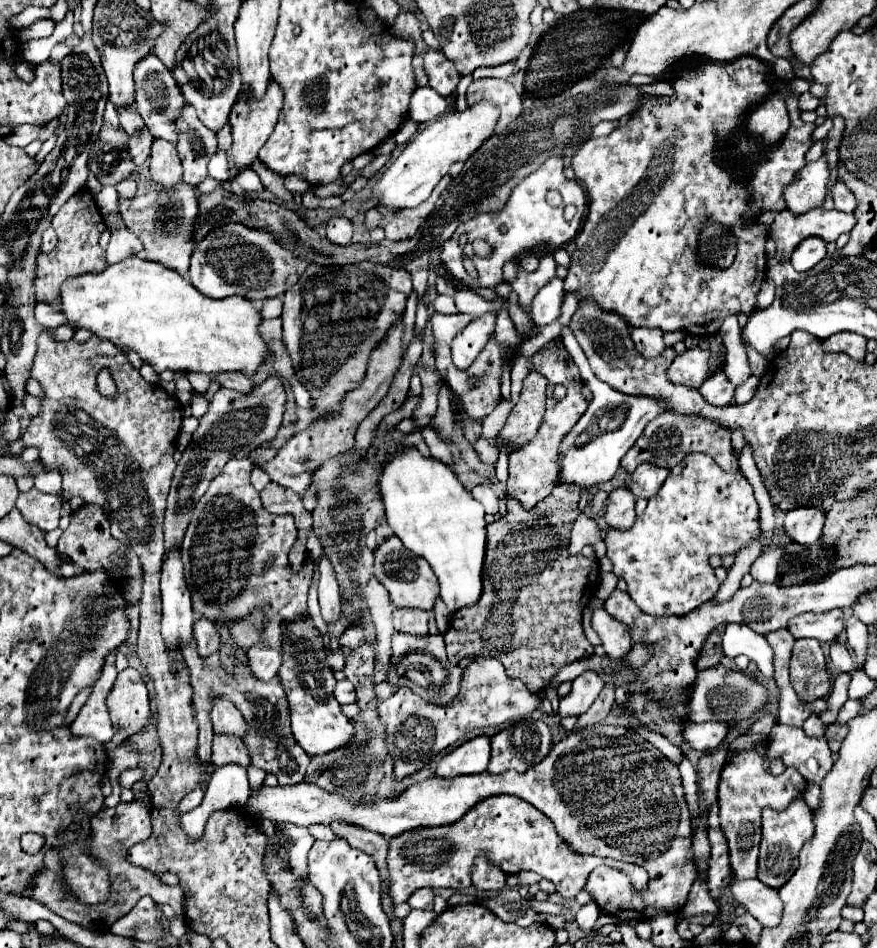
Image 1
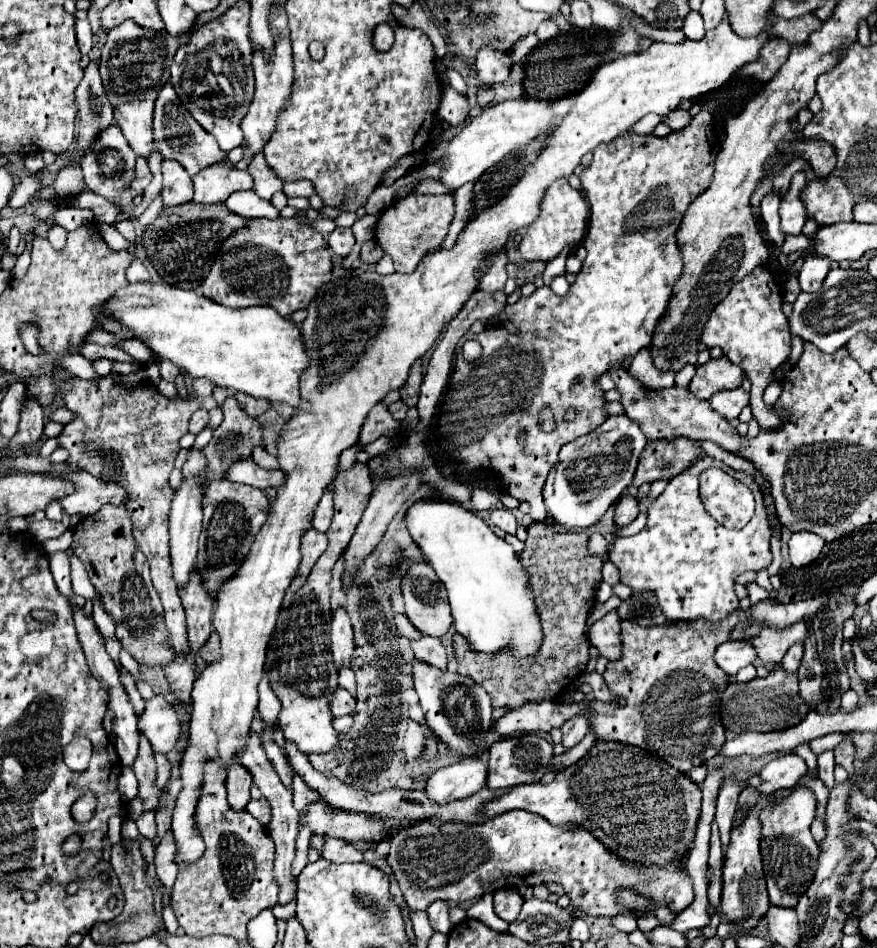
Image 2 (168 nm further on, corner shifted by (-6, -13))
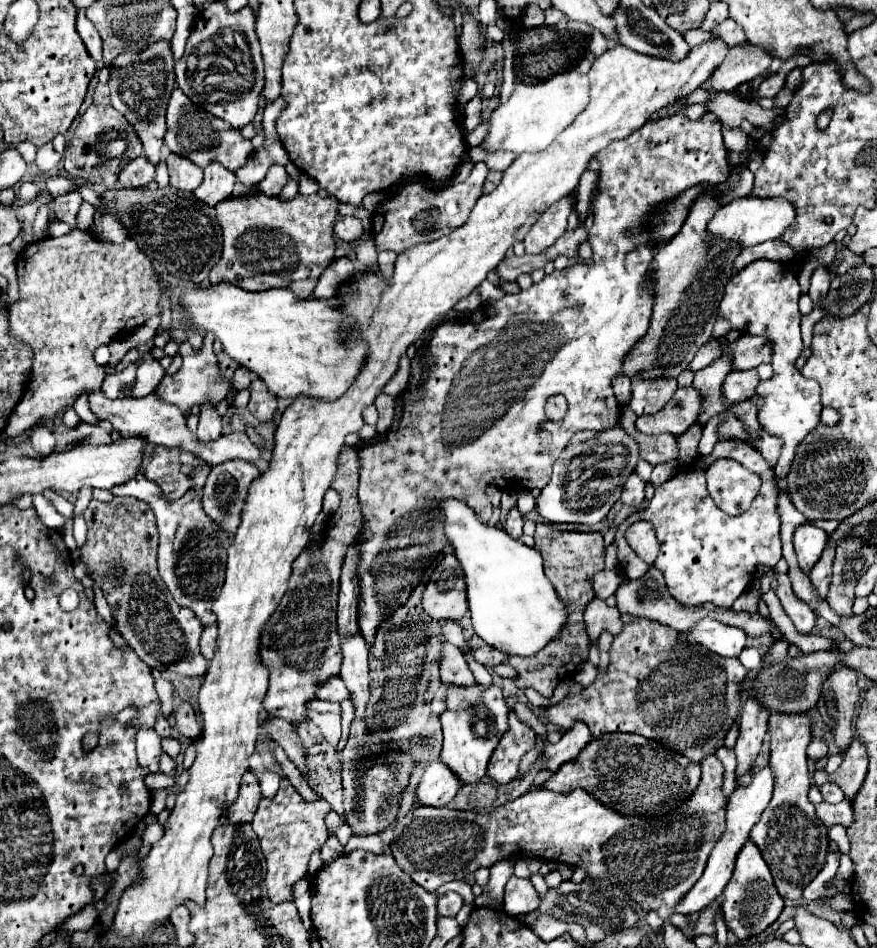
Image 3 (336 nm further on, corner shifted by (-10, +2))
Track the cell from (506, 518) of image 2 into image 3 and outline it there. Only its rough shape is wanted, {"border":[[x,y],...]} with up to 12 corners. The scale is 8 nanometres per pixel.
{"border":[[517,507],[507,513],[505,531],[519,539],[523,515]]}

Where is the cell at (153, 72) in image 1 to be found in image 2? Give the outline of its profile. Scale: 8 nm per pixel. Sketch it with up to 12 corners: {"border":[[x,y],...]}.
{"border":[[173,86],[159,90],[155,148],[191,176],[229,162],[185,110]]}

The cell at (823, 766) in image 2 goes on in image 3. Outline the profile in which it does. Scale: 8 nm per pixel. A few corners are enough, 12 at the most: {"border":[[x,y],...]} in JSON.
{"border":[[823,783],[821,795],[827,803],[843,801],[837,783]]}

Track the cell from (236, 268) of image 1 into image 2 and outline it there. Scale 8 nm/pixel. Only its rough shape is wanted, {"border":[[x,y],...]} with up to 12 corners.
{"border":[[251,218],[201,292],[287,318],[331,280],[323,234]]}

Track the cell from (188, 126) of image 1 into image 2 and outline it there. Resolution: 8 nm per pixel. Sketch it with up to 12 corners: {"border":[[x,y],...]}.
{"border":[[225,164],[195,178],[197,204],[225,202],[237,190],[251,190],[253,178]]}

